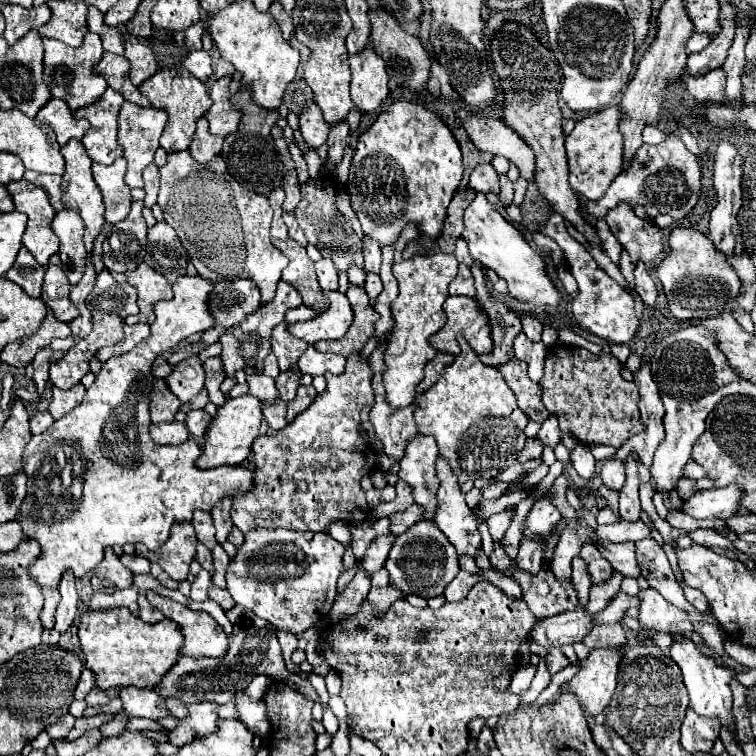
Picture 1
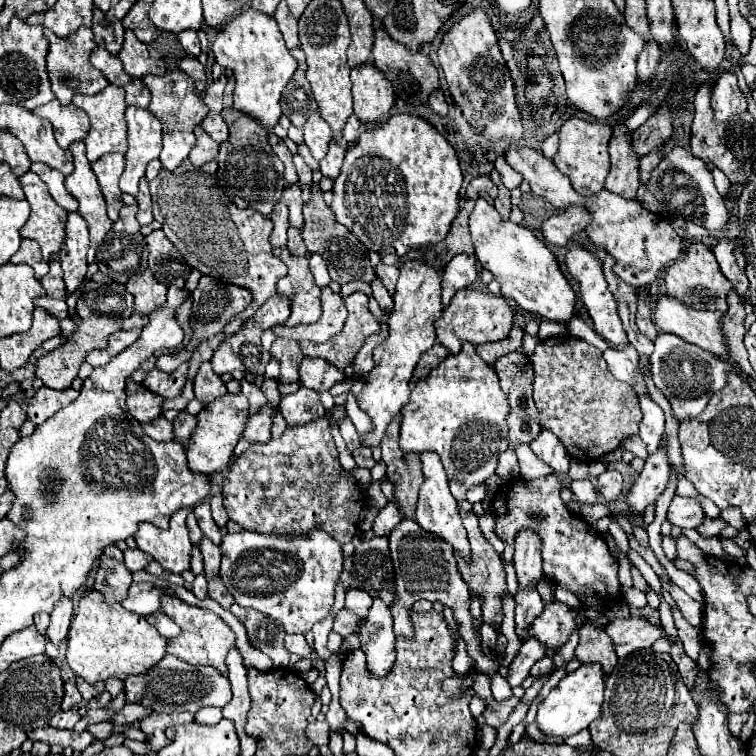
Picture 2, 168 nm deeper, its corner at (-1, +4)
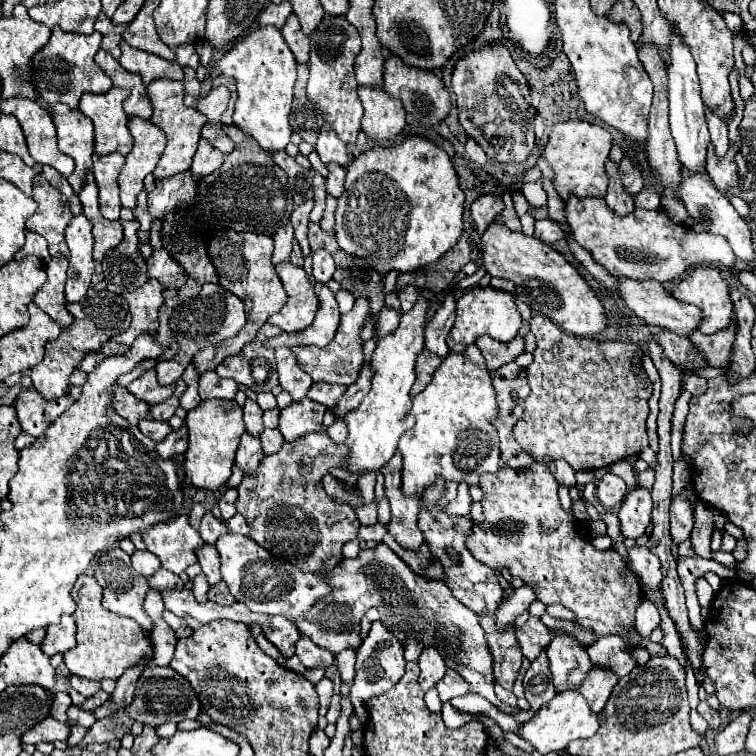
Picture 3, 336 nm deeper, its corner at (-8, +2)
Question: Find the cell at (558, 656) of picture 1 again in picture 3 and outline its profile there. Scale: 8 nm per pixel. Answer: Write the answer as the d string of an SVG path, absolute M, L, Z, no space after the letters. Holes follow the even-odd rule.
M541 653L531 667L525 673L523 679L525 687L525 697L531 703L531 709L541 709L545 703L549 703L555 697L555 687L551 685L551 671L549 671L549 661L547 655Z

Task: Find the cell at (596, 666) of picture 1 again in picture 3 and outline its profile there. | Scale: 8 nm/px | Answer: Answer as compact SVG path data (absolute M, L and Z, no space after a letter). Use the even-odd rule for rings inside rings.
M567 691L557 693L549 703L545 703L531 721L527 721L521 729L519 735L535 745L539 753L551 753L551 751L561 751L565 749L573 739L585 739L593 737L599 731L599 713L591 713L591 705L583 701L581 695L569 695Z

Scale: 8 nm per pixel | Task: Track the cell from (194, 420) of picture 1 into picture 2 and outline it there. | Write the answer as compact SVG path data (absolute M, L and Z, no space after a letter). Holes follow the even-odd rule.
M180 411L178 417L172 421L172 425L174 425L174 441L184 443L192 435L192 431L196 427L196 417L186 413L186 411Z

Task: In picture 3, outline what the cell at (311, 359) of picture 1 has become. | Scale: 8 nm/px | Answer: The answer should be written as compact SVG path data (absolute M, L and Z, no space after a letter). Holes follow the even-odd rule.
M317 381L311 385L307 397L311 401L317 401L329 409L333 409L337 405L337 399L345 393L345 385L335 385L335 383L325 383L325 381Z

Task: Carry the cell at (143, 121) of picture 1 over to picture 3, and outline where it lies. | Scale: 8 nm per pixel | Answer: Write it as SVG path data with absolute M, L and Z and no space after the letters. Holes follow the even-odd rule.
M141 117L129 119L129 131L133 135L133 149L125 157L127 161L119 175L119 189L121 205L133 209L137 195L143 191L145 175L157 167L157 161L163 155L167 137L163 137L163 129L151 125L151 121L143 121Z

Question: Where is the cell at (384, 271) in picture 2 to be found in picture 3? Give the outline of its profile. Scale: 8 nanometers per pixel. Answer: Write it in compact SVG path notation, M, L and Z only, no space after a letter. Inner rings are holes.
M413 285L399 287L399 299L401 299L403 313L407 313L413 307L413 303L417 301L417 287L413 287Z

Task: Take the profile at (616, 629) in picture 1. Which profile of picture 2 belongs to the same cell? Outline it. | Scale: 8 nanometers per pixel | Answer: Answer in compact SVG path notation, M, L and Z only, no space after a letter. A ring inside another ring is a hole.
M588 621L580 627L580 641L576 647L576 657L582 665L598 663L604 675L610 675L618 663L616 653L612 651L612 639L604 635L604 629L590 625Z

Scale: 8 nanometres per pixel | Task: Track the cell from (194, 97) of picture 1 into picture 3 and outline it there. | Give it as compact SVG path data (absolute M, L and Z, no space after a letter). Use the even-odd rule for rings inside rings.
M165 79L151 81L147 85L147 95L149 95L151 103L153 103L151 121L155 125L159 125L167 133L165 153L161 155L161 159L159 159L155 171L153 171L157 179L165 179L165 177L183 173L183 171L187 171L191 167L193 155L197 151L199 133L201 133L201 127L207 123L207 117L203 117L197 109L187 107L183 103L183 97L185 97L185 85L183 85L183 81L165 81Z

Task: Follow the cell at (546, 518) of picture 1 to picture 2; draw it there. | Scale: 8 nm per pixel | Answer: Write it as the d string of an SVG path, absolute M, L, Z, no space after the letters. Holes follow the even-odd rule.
M520 531L516 537L516 553L514 567L518 585L522 589L532 589L542 579L542 559L540 559L540 543L536 543L536 535L528 535L528 531Z

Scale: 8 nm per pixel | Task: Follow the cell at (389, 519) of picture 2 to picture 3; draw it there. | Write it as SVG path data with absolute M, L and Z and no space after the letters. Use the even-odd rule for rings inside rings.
M383 523L359 529L359 539L363 539L363 541L383 541L385 535L387 535L387 525L383 525Z

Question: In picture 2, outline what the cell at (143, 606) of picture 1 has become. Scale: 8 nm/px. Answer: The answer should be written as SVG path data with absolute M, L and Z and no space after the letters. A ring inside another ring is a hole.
M158 611L158 613L152 613L152 615L148 615L146 617L158 631L160 631L160 635L164 635L164 637L176 637L176 635L180 635L180 627L172 621L172 619L168 619L162 611Z

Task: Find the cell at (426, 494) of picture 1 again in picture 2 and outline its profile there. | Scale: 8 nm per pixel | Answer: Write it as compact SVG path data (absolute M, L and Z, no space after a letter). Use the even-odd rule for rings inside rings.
M426 451L424 455L420 455L422 459L422 473L424 473L424 483L420 487L420 497L418 497L418 507L416 507L416 523L420 527L424 527L424 531L430 531L432 535L436 535L438 539L446 541L454 553L458 553L466 563L470 563L472 553L470 553L470 543L466 537L466 529L462 525L460 519L460 509L456 505L456 499L452 497L450 489L448 489L448 479L446 479L446 471L438 459L436 453Z

